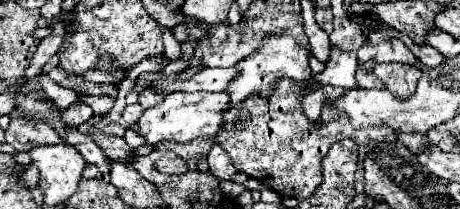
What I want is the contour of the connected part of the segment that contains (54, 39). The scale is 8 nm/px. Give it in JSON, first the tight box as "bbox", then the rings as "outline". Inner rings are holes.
{"bbox":[26,19,68,77],"outline":[[[64,19],[64,21],[60,21],[58,25],[54,25],[54,33],[52,33],[52,35],[48,35],[46,39],[42,39],[42,43],[38,45],[38,49],[36,49],[34,57],[32,57],[30,67],[26,69],[26,77],[34,77],[34,75],[42,73],[44,63],[46,63],[46,61],[48,61],[48,59],[58,51],[60,43],[62,43],[62,35],[66,33],[66,25],[68,25],[68,21],[66,21],[66,19]]]}

